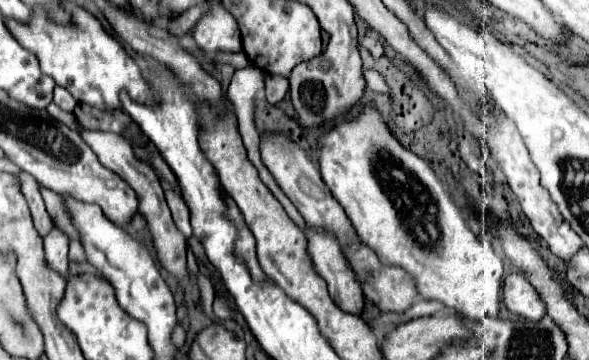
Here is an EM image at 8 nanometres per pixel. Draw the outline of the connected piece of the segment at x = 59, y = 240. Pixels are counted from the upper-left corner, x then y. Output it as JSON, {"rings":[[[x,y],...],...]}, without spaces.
{"rings":[[[52,228],[44,238],[44,250],[48,266],[68,278],[68,236],[60,228]]]}

